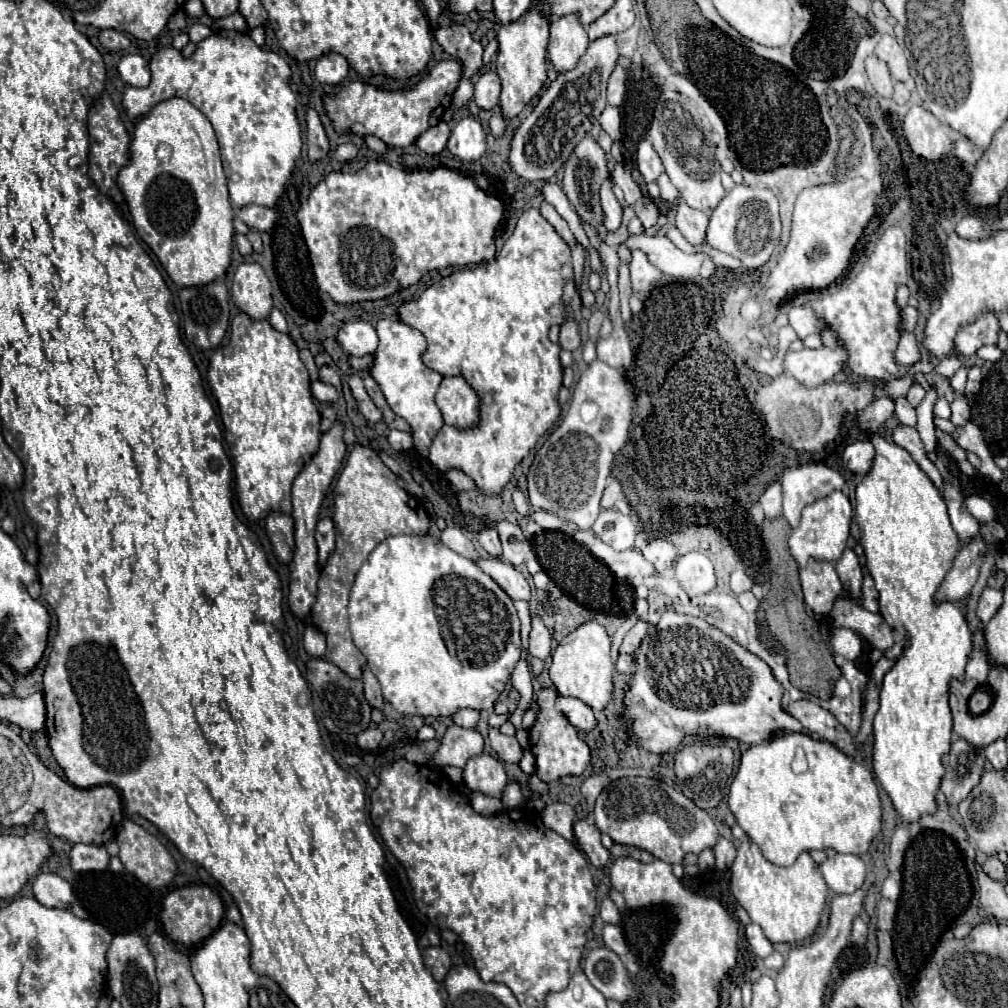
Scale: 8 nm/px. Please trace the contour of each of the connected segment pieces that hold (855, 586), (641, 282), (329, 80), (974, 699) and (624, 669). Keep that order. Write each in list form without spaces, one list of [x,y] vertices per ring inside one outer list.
[[[845,549],[835,567],[837,567],[837,573],[839,573],[839,579],[841,579],[843,587],[851,593],[853,599],[859,599],[861,597],[863,573],[861,573],[861,565],[859,565],[859,559],[857,559],[855,551]]]
[[[639,249],[633,251],[633,261],[629,264],[631,274],[631,285],[633,291],[643,291],[647,289],[651,283],[661,279],[661,273],[657,267],[651,265],[651,261],[647,259],[647,255]]]
[[[327,53],[317,59],[315,65],[315,77],[319,83],[327,85],[339,85],[349,75],[349,63],[339,53]]]
[[[979,687],[971,697],[969,697],[969,711],[973,715],[985,713],[993,703],[993,693],[989,687]]]
[[[619,655],[615,670],[618,673],[632,674],[634,672],[634,657],[633,655]]]

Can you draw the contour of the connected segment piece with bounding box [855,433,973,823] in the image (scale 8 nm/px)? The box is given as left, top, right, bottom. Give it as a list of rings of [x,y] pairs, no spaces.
[[[871,435],[869,441],[875,447],[875,457],[869,473],[855,489],[855,517],[861,525],[861,543],[867,557],[867,567],[871,577],[875,579],[875,587],[879,591],[879,605],[883,619],[893,629],[905,629],[909,635],[909,645],[903,651],[903,657],[895,663],[895,667],[885,675],[883,687],[879,693],[879,711],[873,721],[873,771],[879,779],[881,787],[893,801],[893,807],[899,815],[901,823],[915,823],[923,815],[931,815],[937,811],[935,795],[939,793],[941,779],[945,775],[945,767],[941,763],[943,755],[949,753],[951,739],[951,711],[947,701],[949,679],[963,679],[963,671],[971,653],[971,635],[973,629],[965,621],[965,599],[957,603],[941,603],[935,605],[933,597],[943,581],[943,575],[951,569],[953,557],[959,551],[959,539],[951,529],[951,521],[947,515],[947,505],[941,499],[939,491],[931,483],[931,479],[919,469],[919,465],[911,459],[911,455],[887,441],[885,437]]]

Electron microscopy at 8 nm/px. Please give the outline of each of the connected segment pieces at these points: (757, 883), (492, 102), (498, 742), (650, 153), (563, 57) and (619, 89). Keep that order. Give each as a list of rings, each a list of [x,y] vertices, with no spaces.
[[[743,839],[731,865],[731,893],[771,943],[795,943],[807,939],[817,929],[825,907],[827,885],[819,875],[819,865],[807,851],[793,865],[779,867],[763,857],[757,843]]]
[[[483,71],[475,79],[475,103],[479,109],[493,109],[499,103],[499,93],[501,93],[501,83],[497,73]]]
[[[493,727],[489,729],[489,741],[491,741],[493,751],[505,763],[519,763],[519,759],[523,757],[523,751],[521,751],[517,739],[503,735],[499,729],[493,729]]]
[[[647,139],[639,141],[639,145],[637,145],[637,165],[639,165],[639,171],[645,177],[645,181],[655,181],[665,171],[659,155],[655,153],[653,145]]]
[[[577,13],[563,15],[553,21],[547,51],[549,51],[549,61],[553,63],[553,67],[559,73],[575,67],[575,63],[579,61],[579,57],[583,55],[587,45],[589,45],[587,31],[579,23]]]
[[[617,65],[609,77],[607,101],[609,101],[609,105],[621,105],[623,97],[625,97],[625,71],[621,65]]]

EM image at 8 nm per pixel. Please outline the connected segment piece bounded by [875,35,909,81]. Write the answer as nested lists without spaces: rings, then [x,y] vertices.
[[[885,35],[879,45],[875,47],[875,53],[879,59],[883,59],[891,71],[891,77],[895,81],[907,81],[909,79],[909,63],[907,57],[903,53],[903,49],[899,47],[899,43],[895,41],[895,37]]]

